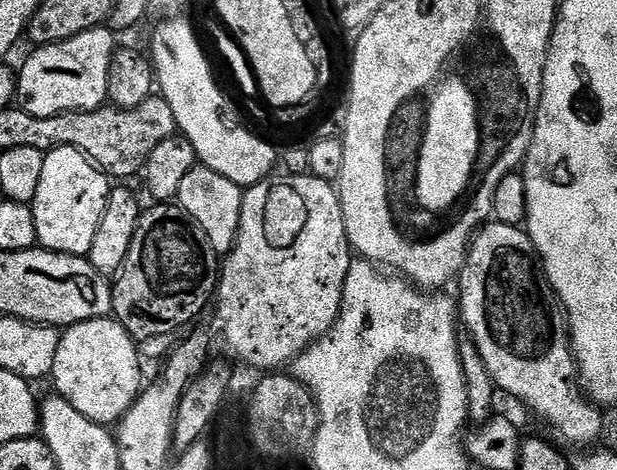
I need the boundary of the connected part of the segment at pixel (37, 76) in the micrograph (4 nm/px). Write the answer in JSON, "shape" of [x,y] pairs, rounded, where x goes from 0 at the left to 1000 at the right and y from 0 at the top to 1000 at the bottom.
{"shape":[[[165,53],[126,68],[126,77],[113,77],[113,85],[57,100],[39,143],[29,149],[26,204],[31,232],[57,251],[73,251],[107,238],[156,234],[170,223],[178,136],[191,104],[186,79],[190,74],[173,53]]]}

